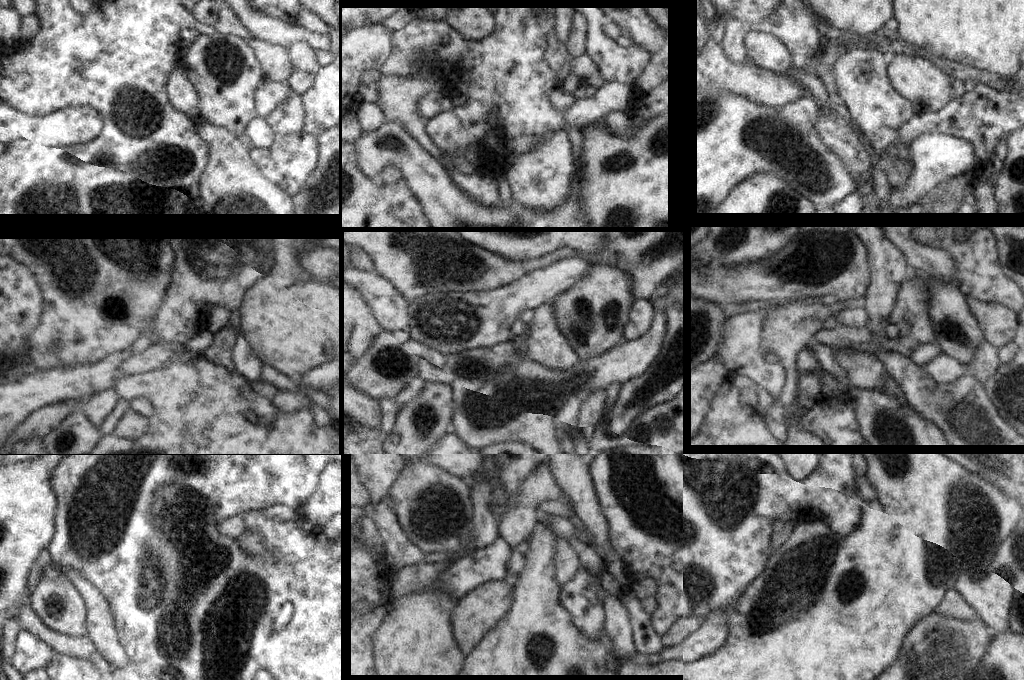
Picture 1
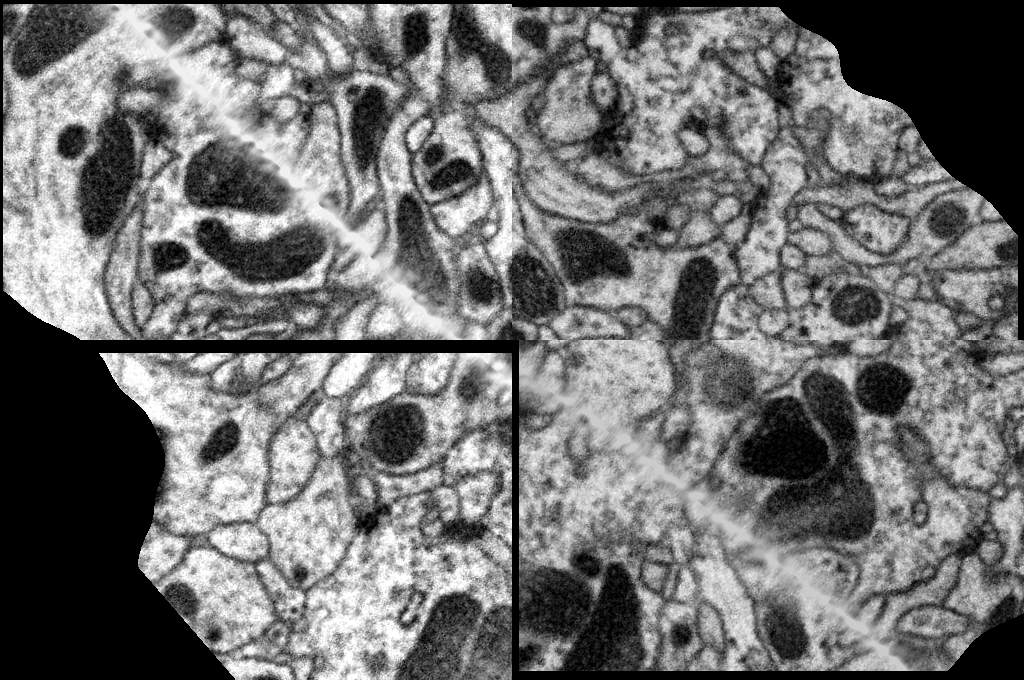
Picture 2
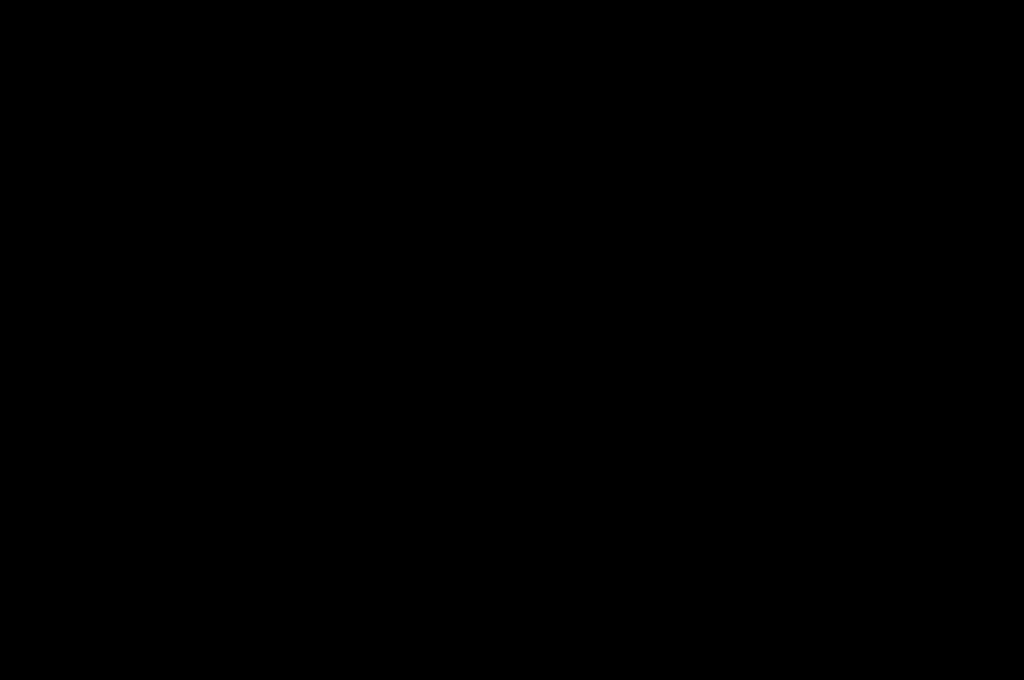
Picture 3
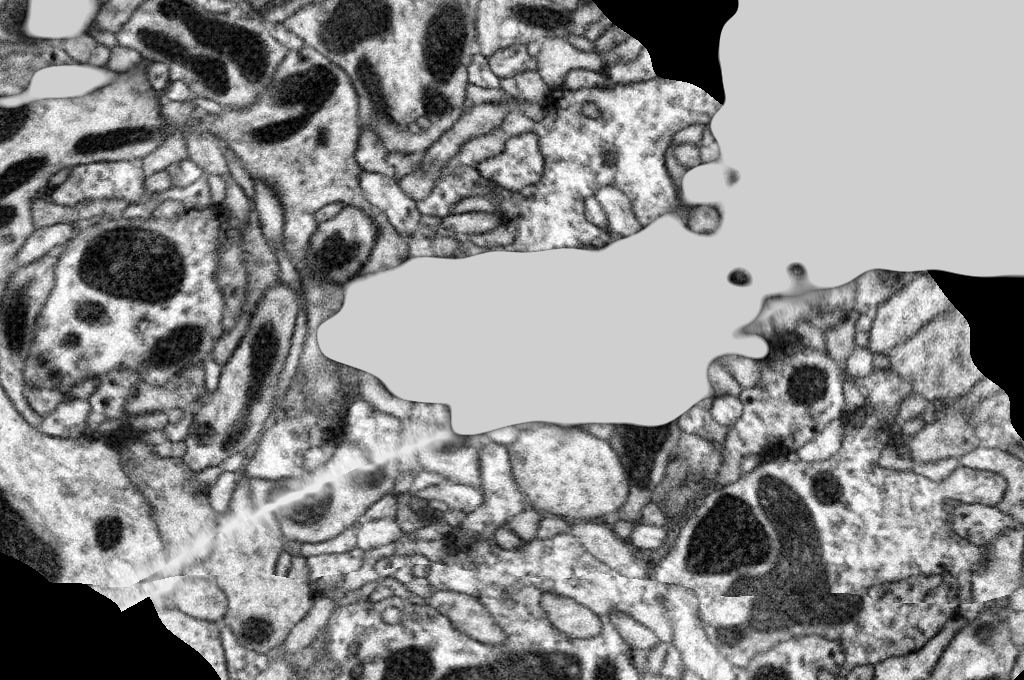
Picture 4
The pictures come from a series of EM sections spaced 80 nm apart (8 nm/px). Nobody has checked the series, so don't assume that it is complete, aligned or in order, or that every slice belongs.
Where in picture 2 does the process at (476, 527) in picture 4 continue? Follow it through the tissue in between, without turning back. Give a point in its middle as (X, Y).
(479, 670)

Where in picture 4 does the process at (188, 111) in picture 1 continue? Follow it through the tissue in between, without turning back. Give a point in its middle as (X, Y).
(827, 443)

